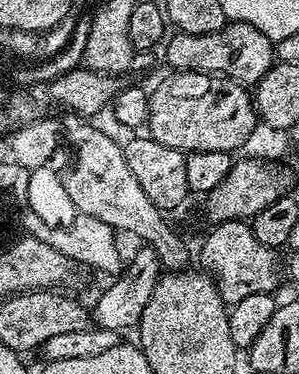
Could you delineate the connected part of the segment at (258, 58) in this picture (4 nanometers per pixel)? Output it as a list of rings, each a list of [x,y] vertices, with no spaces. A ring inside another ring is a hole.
[[[230,21],[220,31],[212,31],[208,35],[175,32],[165,42],[165,49],[166,61],[171,65],[171,70],[231,77],[247,87],[257,85],[259,79],[276,63],[275,42],[270,41],[268,35],[264,35],[264,31],[243,21]]]

